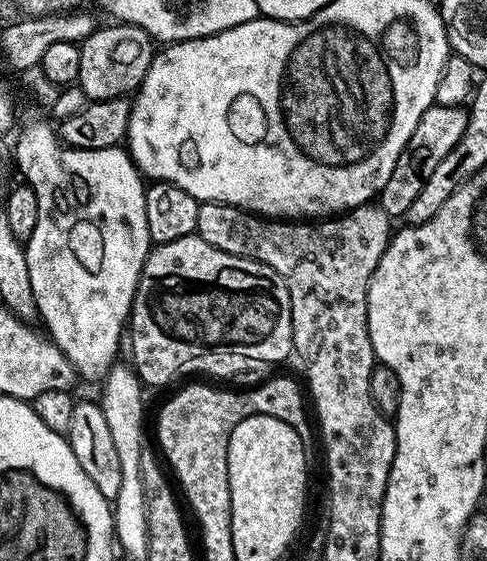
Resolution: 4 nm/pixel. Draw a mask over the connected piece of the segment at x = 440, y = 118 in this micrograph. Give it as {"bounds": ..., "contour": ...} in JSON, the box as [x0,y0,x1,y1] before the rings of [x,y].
{"bounds":[379,103,468,219],"contour":[[[434,103],[421,116],[419,123],[415,123],[415,131],[411,131],[411,139],[407,139],[407,147],[403,147],[399,160],[395,163],[395,171],[391,171],[391,179],[387,179],[379,194],[380,207],[390,219],[404,218],[407,207],[411,207],[415,195],[423,191],[435,167],[439,167],[439,163],[447,156],[447,151],[451,151],[451,147],[459,143],[468,122],[468,112],[462,106]]]}

